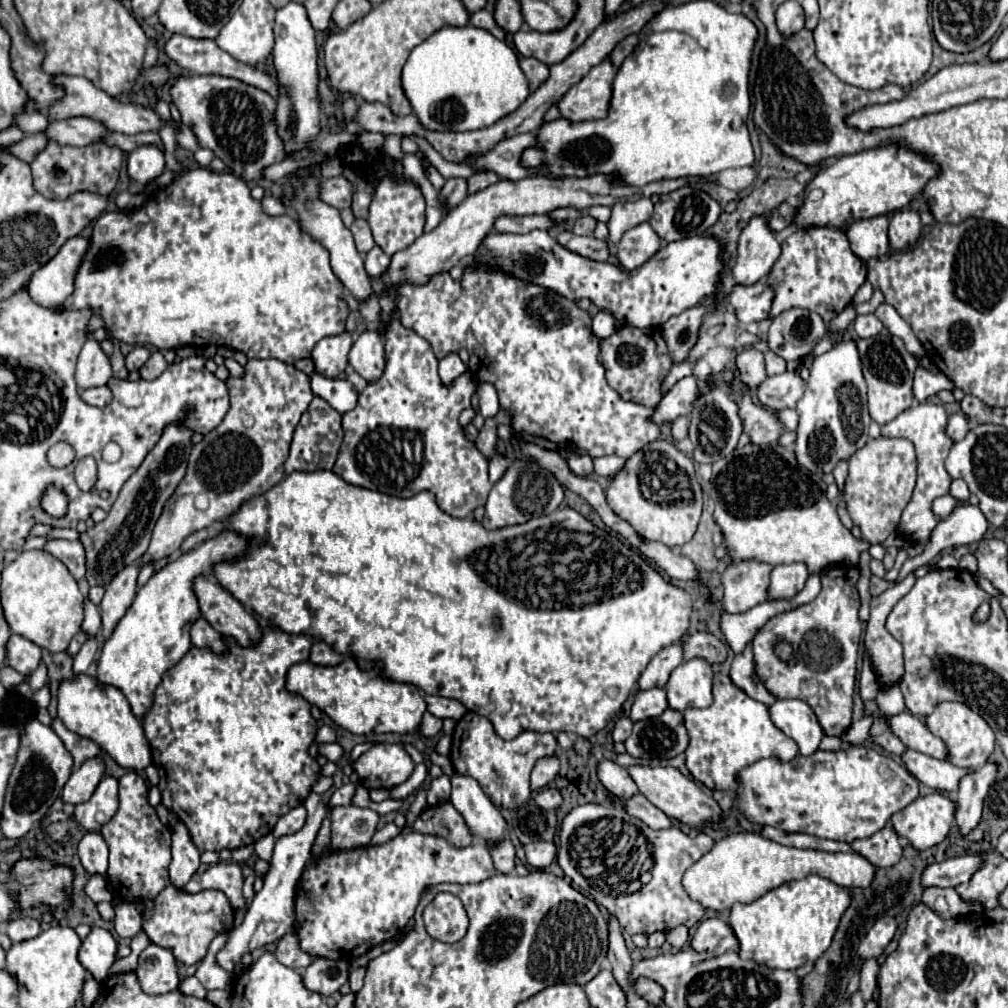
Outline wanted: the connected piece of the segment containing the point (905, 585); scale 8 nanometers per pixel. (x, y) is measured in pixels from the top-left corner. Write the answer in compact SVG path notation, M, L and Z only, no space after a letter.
M910 573L902 583L896 585L896 593L882 593L878 597L872 597L872 603L870 603L870 619L868 619L868 627L866 627L866 635L864 635L864 649L866 649L866 655L870 659L870 665L878 677L878 683L882 689L888 689L892 685L896 685L902 675L904 675L904 659L902 659L902 645L886 631L884 627L884 621L888 617L888 613L892 611L892 607L912 589L916 577L914 573Z

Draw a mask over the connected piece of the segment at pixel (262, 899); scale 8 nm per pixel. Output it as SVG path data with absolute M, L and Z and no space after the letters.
M316 793L308 795L308 801L304 801L304 807L308 811L304 827L300 831L296 831L294 835L276 839L272 865L264 877L264 887L256 893L256 897L254 897L254 901L244 917L244 923L230 931L228 943L224 945L224 949L220 949L216 953L216 963L222 969L226 969L228 973L234 971L234 965L242 959L244 953L254 951L258 947L264 947L266 943L272 945L276 939L284 937L286 933L294 931L294 927L296 927L296 917L292 917L292 901L296 899L296 885L302 877L304 865L310 859L310 847L312 847L312 841L316 839L316 831L320 829L320 823L326 815L326 805L322 803L322 797Z

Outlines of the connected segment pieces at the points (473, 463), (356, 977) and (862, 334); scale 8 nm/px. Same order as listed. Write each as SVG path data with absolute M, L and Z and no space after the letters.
M394 311L394 315L390 317L390 321L386 323L386 327L384 327L384 345L386 345L386 359L388 359L388 361L386 361L386 371L384 371L384 375L382 375L376 383L370 383L370 385L360 393L358 405L356 405L352 411L348 411L348 413L342 415L344 441L342 441L342 445L340 445L338 459L336 459L332 471L334 471L336 475L340 475L346 483L352 483L352 485L358 485L358 487L366 487L366 489L372 489L372 491L380 491L380 493L386 493L386 495L394 495L394 497L412 497L412 495L416 495L416 493L420 493L420 491L432 491L434 497L436 497L438 507L440 507L444 513L448 513L448 515L452 515L452 517L468 517L478 505L484 505L484 501L486 501L486 497L488 497L488 493L490 493L490 489L492 489L492 483L488 481L488 459L476 449L476 445L474 445L472 441L466 439L464 429L462 429L460 423L458 423L458 415L460 415L464 409L470 407L470 397L472 397L472 393L476 391L476 379L474 379L472 373L464 373L464 375L460 375L456 381L452 381L452 385L444 385L444 383L440 381L440 377L438 377L438 359L434 357L428 341L422 339L420 335L416 335L416 331L406 329L406 327L398 321L398 313L396 313L396 311Z
M358 967L358 969L354 969L354 971L350 971L350 977L348 977L348 981L350 981L350 989L352 989L352 993L358 993L360 989L362 989L362 981L364 981L364 967Z
M858 315L854 321L854 331L858 333L860 339L868 339L874 337L882 331L882 321L876 315Z

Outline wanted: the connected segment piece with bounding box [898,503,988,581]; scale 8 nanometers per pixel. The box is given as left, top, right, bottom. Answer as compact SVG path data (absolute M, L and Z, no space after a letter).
M959 503L954 511L946 516L946 519L938 521L936 529L932 531L932 537L928 537L928 545L924 545L924 551L920 555L904 561L898 581L902 581L916 567L930 563L940 551L944 551L948 547L980 541L984 537L986 529L988 529L988 521L976 505Z

